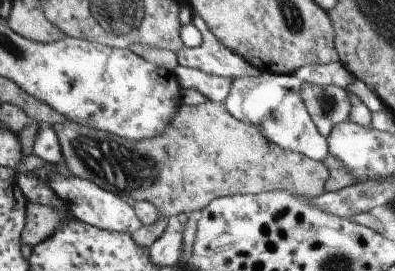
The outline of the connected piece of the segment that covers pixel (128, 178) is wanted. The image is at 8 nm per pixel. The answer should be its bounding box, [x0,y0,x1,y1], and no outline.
[51,98,328,247]

